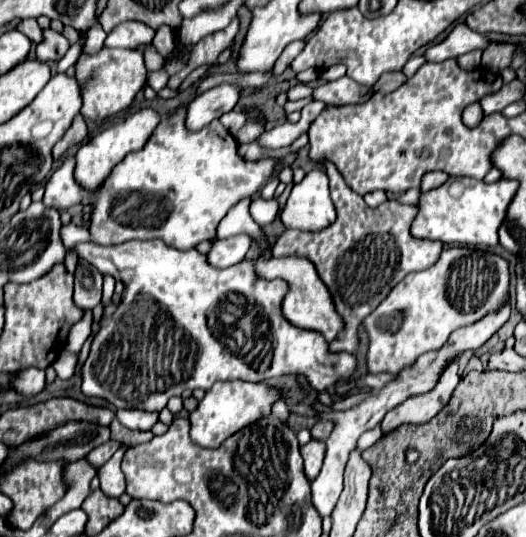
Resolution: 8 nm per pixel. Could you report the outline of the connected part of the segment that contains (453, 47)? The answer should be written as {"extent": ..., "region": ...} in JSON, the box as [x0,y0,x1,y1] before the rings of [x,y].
{"extent":[425,23,487,63],"region":[[[459,23],[453,27],[453,31],[439,43],[433,43],[427,51],[425,51],[425,59],[439,63],[451,57],[461,57],[463,53],[469,53],[473,49],[485,49],[487,47],[487,39],[481,33],[471,31],[465,23]]]}

